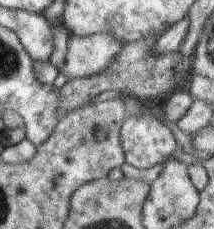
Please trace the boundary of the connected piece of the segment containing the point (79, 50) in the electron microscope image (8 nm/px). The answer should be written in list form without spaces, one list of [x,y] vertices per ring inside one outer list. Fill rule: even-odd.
[[[108,32],[86,38],[72,34],[68,42],[68,58],[60,68],[60,74],[70,82],[98,76],[116,62],[126,46],[128,44],[118,40],[118,36]]]

